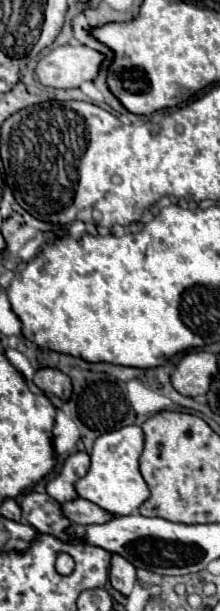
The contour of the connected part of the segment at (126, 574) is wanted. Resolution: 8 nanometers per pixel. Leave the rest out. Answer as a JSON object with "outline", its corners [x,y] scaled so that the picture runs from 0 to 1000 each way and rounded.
{"outline":[[[514,908],[505,915],[505,935],[495,935],[495,951],[514,957],[514,964],[532,964],[550,974],[586,974],[623,954],[623,941],[614,941],[614,928],[577,918],[550,915],[541,908]]]}

